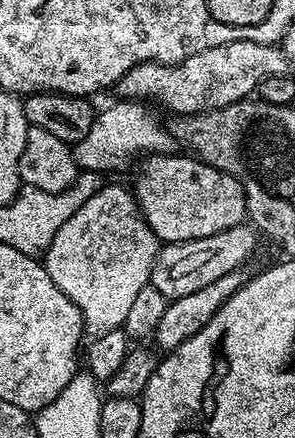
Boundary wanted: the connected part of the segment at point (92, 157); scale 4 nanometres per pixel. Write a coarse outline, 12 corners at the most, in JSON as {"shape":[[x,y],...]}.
{"shape":[[134,100],[97,111],[72,146],[82,170],[107,172],[171,149],[169,129]]}

